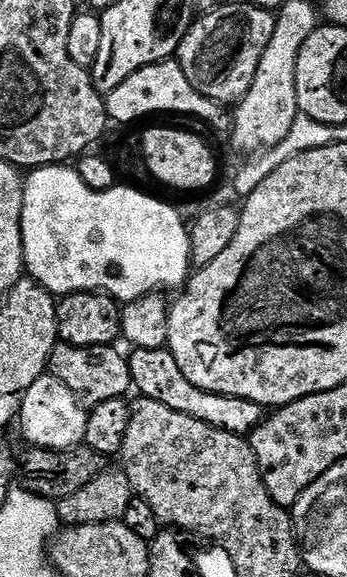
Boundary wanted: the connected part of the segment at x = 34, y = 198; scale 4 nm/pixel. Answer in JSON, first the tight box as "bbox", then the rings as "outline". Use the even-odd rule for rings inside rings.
{"bbox":[22,164,192,302],"outline":[[[48,164],[44,168],[31,169],[24,176],[24,193],[22,194],[22,246],[24,247],[24,267],[27,275],[36,283],[42,285],[47,292],[57,298],[63,298],[75,292],[105,292],[113,296],[118,302],[140,300],[143,296],[159,293],[160,288],[183,289],[192,268],[192,255],[190,254],[190,238],[188,237],[189,225],[184,224],[180,212],[172,204],[159,200],[156,196],[147,196],[136,188],[123,188],[117,186],[110,190],[90,190],[86,182],[82,182],[79,171],[72,166]]]}

